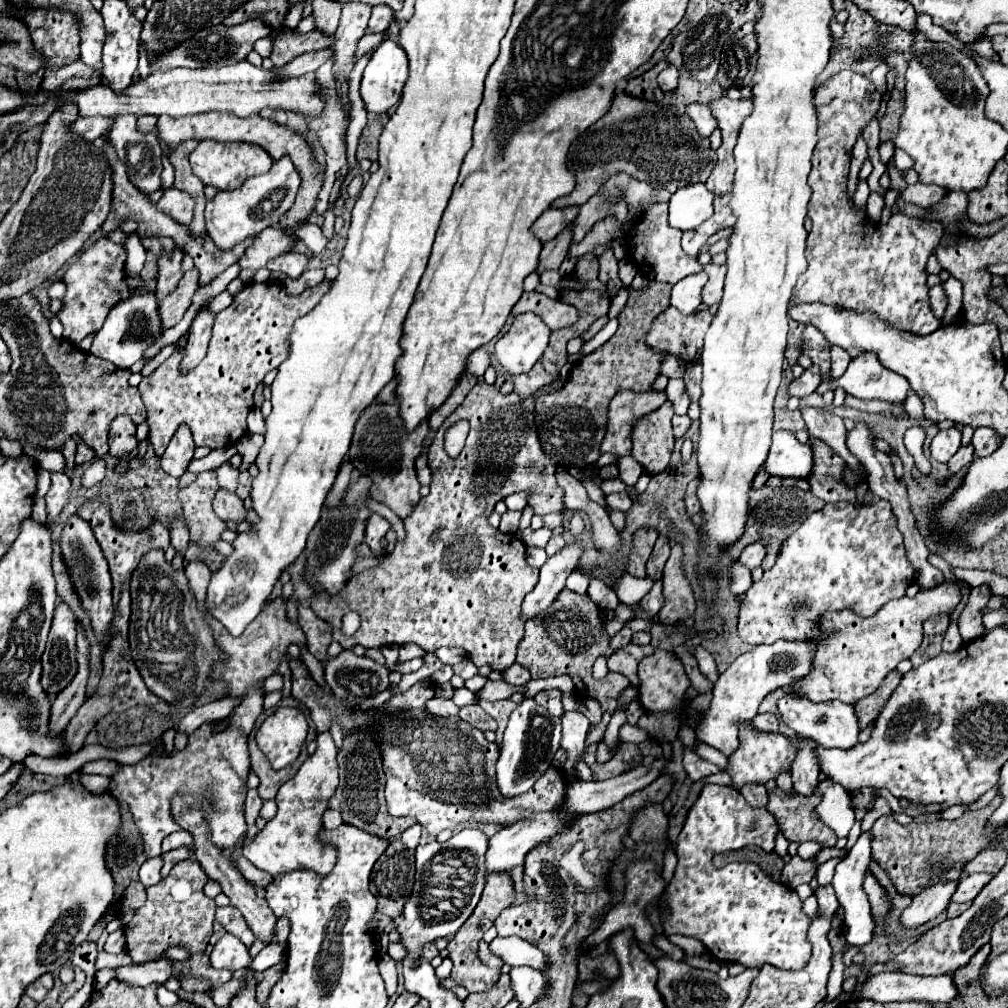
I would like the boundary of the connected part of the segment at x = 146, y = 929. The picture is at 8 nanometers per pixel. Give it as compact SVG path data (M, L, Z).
M185 859L171 869L167 879L161 879L155 887L147 887L145 905L137 909L133 919L123 927L127 939L127 953L131 955L133 963L159 959L165 949L179 945L191 951L191 959L187 963L173 963L175 973L193 973L207 977L213 981L213 987L219 987L232 979L231 971L213 969L209 957L203 953L211 939L215 919L215 901L205 897L205 883L207 875L203 873L201 865L193 859Z

